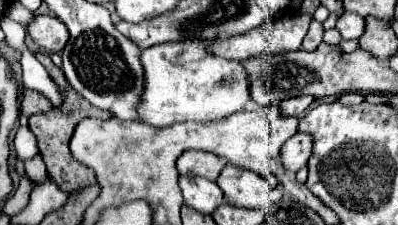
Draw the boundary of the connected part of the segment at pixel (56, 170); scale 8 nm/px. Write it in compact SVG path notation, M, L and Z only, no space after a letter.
M36 53L36 57L38 57L38 61L46 67L46 71L48 71L50 77L52 77L52 81L58 85L64 101L62 101L62 105L52 107L48 113L32 115L32 117L30 117L30 129L32 129L34 135L38 137L38 147L40 147L42 159L44 159L44 163L46 163L48 177L50 177L62 191L70 193L72 189L76 189L76 187L80 187L80 185L88 187L88 185L96 183L94 173L92 173L88 167L82 167L82 163L76 163L74 157L70 155L68 143L70 143L70 139L72 139L72 135L74 135L76 125L80 123L80 119L86 119L86 117L102 117L102 119L108 119L112 113L110 113L110 111L104 111L104 109L98 109L98 107L92 107L88 101L84 101L82 95L78 95L74 89L70 89L70 87L66 85L66 77L62 75L62 69L52 63L50 55L46 55L46 53Z

